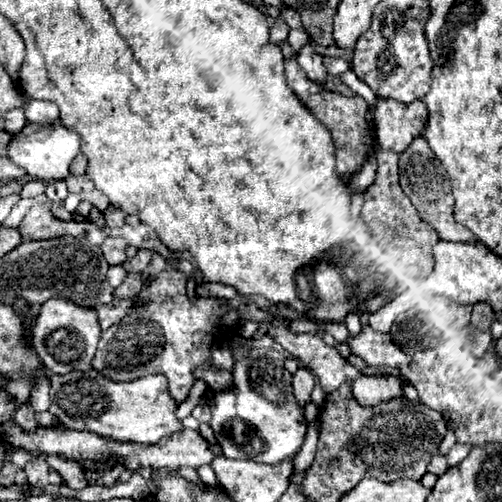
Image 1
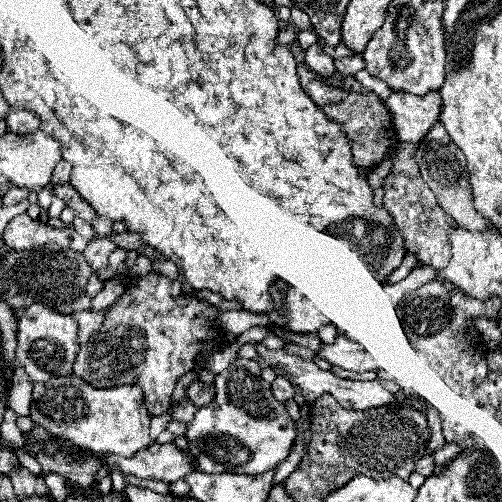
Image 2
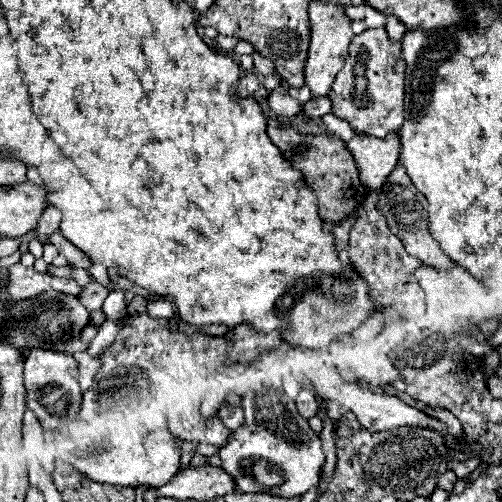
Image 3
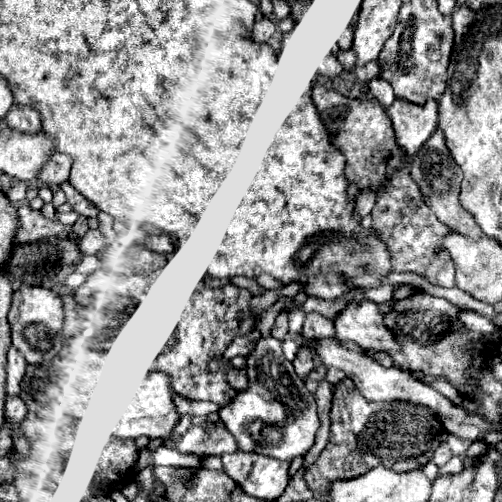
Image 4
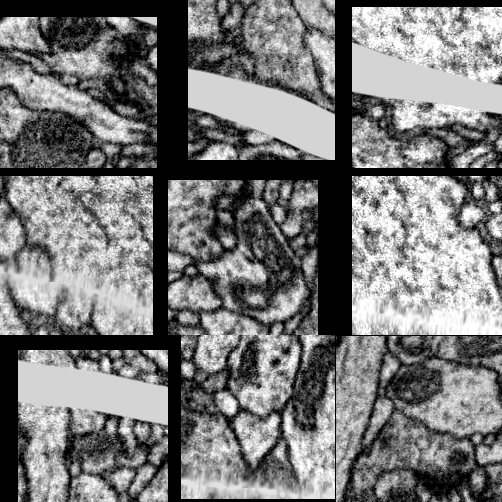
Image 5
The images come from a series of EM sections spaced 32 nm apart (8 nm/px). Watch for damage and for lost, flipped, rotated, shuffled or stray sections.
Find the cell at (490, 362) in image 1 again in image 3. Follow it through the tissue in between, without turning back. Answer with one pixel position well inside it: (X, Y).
(499, 389)

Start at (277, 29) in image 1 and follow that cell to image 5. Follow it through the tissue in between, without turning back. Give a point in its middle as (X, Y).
(470, 216)

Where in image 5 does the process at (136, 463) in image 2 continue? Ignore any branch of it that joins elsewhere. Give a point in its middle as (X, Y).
(197, 293)

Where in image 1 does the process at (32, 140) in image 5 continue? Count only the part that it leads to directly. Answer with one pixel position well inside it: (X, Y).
(387, 442)

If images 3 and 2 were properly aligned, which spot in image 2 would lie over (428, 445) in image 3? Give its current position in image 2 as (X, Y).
(406, 427)

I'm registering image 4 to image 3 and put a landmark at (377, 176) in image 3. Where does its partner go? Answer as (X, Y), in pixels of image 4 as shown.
(415, 143)

